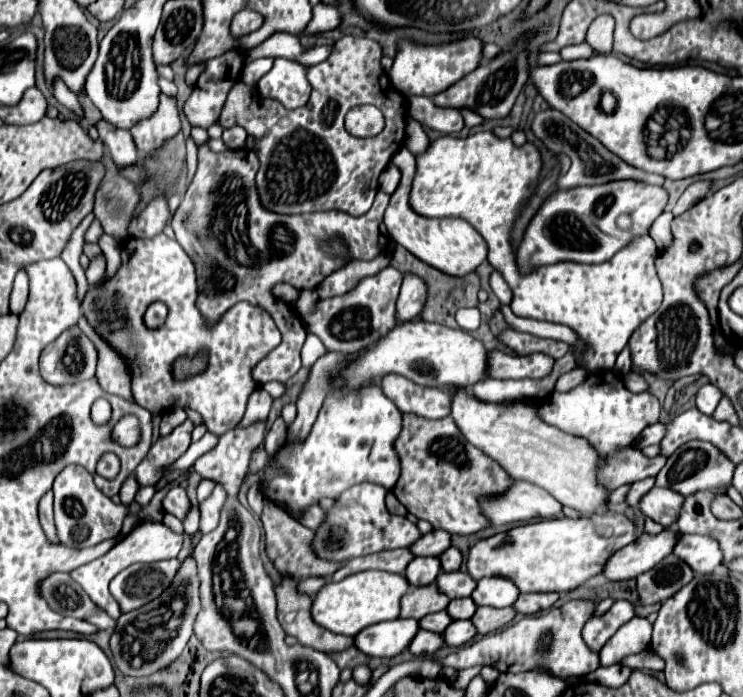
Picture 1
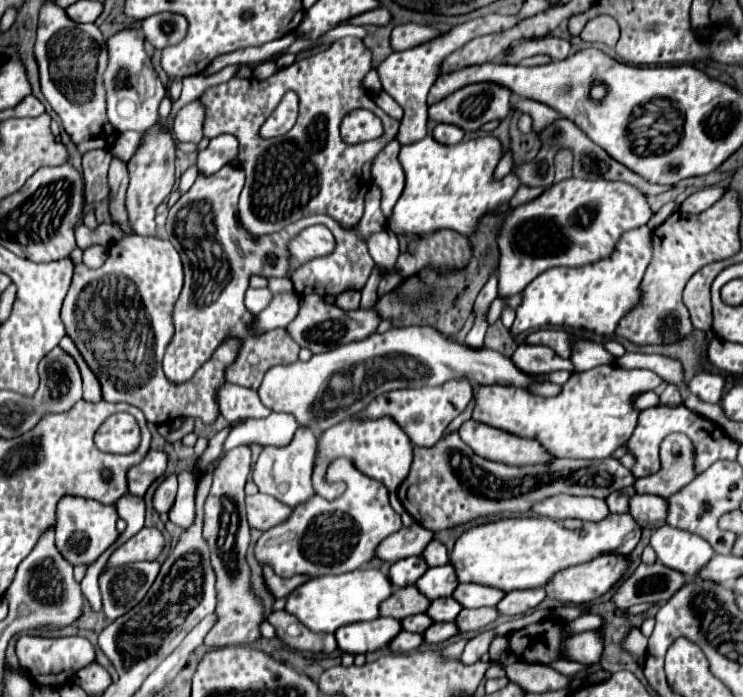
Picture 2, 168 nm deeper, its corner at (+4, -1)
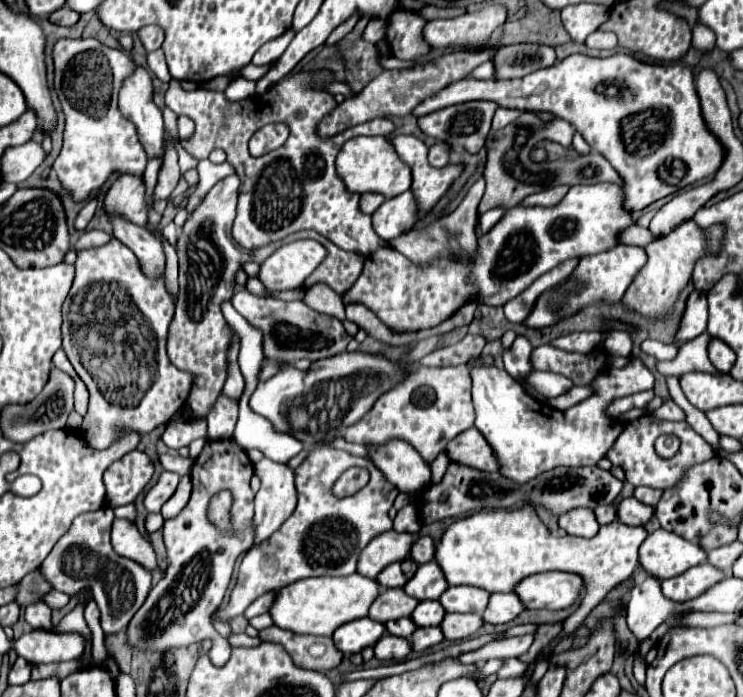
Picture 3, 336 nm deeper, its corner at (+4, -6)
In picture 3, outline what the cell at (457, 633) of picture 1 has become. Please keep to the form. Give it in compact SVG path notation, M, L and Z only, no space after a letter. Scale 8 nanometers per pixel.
M418 628L418 632L414 632L410 636L410 646L414 652L424 652L432 646L438 646L444 642L444 634L440 628Z

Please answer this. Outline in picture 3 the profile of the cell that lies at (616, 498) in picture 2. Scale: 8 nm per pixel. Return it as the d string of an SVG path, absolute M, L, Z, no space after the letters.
M606 504L606 506L598 506L596 510L594 510L594 514L596 514L596 520L598 520L598 524L610 524L610 522L614 522L616 520L616 508L612 506L612 504Z

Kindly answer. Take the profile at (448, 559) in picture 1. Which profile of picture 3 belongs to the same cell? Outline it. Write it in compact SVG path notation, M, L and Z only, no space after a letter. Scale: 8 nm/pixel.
M418 536L410 548L410 558L418 564L434 560L434 540L430 536Z

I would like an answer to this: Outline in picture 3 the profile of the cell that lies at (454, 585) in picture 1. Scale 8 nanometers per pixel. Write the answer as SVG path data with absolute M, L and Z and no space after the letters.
M426 562L416 570L414 578L410 578L402 590L416 600L438 600L446 588L448 584L440 566L436 562Z

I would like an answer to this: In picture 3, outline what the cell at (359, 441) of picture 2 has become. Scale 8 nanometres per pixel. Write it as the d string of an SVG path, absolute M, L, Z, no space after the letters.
M392 440L386 446L368 446L372 462L400 492L420 492L430 484L430 464L404 440Z

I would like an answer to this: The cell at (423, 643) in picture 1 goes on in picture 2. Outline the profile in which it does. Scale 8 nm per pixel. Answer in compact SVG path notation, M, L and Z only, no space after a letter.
M402 631L400 635L394 637L394 641L390 643L390 649L394 653L410 653L414 649L418 649L424 643L424 637L420 633L410 633L410 631Z

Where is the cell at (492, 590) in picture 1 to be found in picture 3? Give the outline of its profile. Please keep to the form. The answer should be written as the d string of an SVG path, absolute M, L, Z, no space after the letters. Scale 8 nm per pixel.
M450 586L438 600L446 612L478 612L488 604L486 590L476 586Z

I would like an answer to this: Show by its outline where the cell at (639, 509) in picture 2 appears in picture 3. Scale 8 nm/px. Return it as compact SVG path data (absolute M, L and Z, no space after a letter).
M624 498L616 510L618 520L626 522L628 526L644 526L652 518L652 514L654 514L654 508L638 502L636 498Z

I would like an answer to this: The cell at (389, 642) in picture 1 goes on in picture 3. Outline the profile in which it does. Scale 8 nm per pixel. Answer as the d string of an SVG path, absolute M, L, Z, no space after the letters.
M358 618L354 622L348 622L346 626L340 626L332 640L336 648L344 654L362 652L366 646L374 646L374 642L384 634L384 626L380 622L374 622L370 618Z

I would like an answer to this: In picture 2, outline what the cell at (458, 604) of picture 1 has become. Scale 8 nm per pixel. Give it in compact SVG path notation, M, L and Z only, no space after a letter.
M446 597L446 599L434 599L428 609L428 615L434 621L454 621L460 611L462 611L462 605L458 605L454 597Z

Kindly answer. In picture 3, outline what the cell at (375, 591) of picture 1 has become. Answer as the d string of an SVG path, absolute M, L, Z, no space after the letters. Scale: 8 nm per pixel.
M360 574L352 576L322 576L322 578L306 578L292 582L276 592L276 598L270 606L272 622L278 628L286 628L296 634L312 634L312 636L332 636L332 632L352 620L364 618L368 614L370 604L376 600L380 588L376 580L370 580Z

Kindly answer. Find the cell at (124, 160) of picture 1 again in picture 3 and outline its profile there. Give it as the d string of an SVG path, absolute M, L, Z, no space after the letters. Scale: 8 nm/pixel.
M114 218L112 226L114 236L136 254L142 272L148 278L162 278L166 268L166 254L162 250L162 242L146 228L124 222L124 218Z

